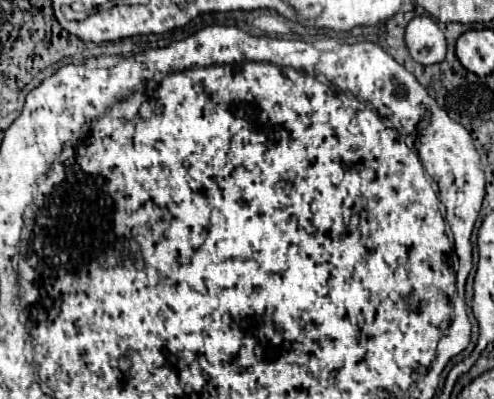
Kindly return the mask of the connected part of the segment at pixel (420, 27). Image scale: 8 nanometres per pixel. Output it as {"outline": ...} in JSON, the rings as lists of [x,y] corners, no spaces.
{"outline":[[[413,17],[405,29],[405,43],[411,57],[421,65],[441,63],[445,59],[445,35],[431,17]]]}

